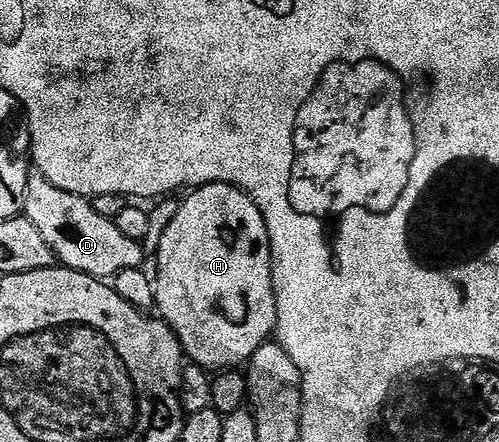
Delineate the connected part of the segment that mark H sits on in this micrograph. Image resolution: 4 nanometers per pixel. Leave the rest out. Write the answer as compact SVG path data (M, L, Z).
M210 182L207 186L192 189L184 198L187 199L182 199L179 202L177 216L173 216L169 228L165 228L165 236L161 236L161 248L157 255L159 279L157 276L153 282L155 289L154 309L157 311L158 317L162 318L171 327L171 331L179 337L179 342L183 345L184 355L194 365L202 366L208 372L223 372L228 368L239 368L251 359L253 352L257 352L257 348L264 346L275 334L277 300L273 292L271 245L269 244L269 232L265 224L265 216L261 216L261 208L257 208L257 204L253 204L253 200L246 192L224 182Z

